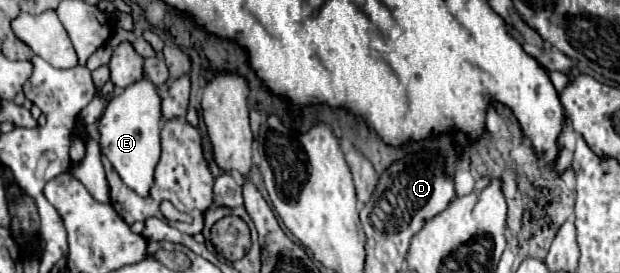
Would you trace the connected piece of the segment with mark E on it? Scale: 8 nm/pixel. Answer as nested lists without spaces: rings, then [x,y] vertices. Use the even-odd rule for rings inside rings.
[[[144,77],[142,81],[128,85],[124,93],[112,97],[104,109],[98,129],[100,129],[102,153],[110,159],[122,181],[128,187],[132,187],[138,195],[148,195],[154,181],[154,169],[160,161],[162,151],[160,145],[162,107],[156,85],[148,77]]]

